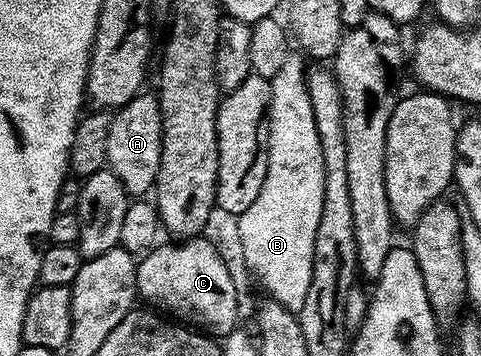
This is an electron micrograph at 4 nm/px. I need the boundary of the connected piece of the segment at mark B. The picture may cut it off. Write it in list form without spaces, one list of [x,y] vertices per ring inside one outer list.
[[[290,53],[286,57],[286,62],[278,73],[274,73],[272,80],[272,100],[268,110],[268,168],[266,169],[266,181],[262,181],[262,189],[258,192],[258,197],[254,197],[250,209],[242,213],[235,220],[236,235],[240,238],[240,247],[244,250],[244,255],[248,258],[248,267],[260,278],[262,286],[268,290],[267,294],[271,298],[278,300],[286,309],[299,313],[302,305],[306,305],[306,293],[310,293],[310,277],[314,269],[314,237],[318,233],[318,217],[322,217],[322,201],[324,200],[324,162],[322,161],[322,145],[318,141],[318,129],[314,125],[314,109],[310,105],[310,93],[308,92],[308,77],[306,74],[306,62],[303,54]]]

